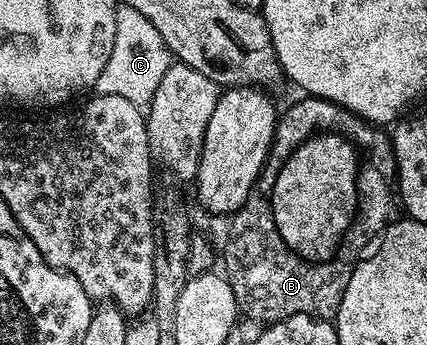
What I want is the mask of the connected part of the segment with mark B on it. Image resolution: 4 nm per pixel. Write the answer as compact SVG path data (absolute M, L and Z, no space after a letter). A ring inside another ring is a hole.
M252 192L239 210L229 219L234 235L226 242L226 270L224 277L230 283L238 301L239 311L255 324L278 322L297 314L307 314L313 318L334 320L338 317L338 270L334 270L334 282L330 274L318 274L302 266L304 259L284 244L272 216L272 208L267 195Z

